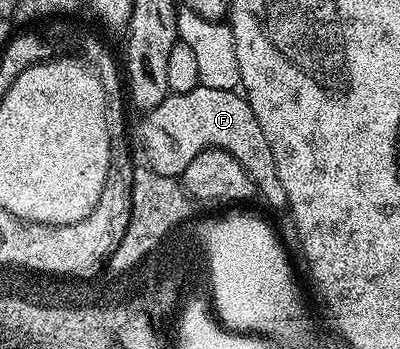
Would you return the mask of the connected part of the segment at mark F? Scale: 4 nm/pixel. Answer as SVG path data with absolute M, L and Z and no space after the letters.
M195 87L190 93L169 93L164 100L143 116L144 124L140 127L140 139L144 142L144 155L147 166L158 174L173 177L183 176L186 165L198 157L198 153L208 151L211 147L220 147L230 153L246 169L246 173L256 182L256 190L272 207L287 208L288 198L286 189L282 189L282 181L278 181L278 173L274 169L274 153L270 153L270 145L262 133L262 125L258 125L258 117L254 117L254 109L250 109L243 94L226 89L210 89L209 87Z

